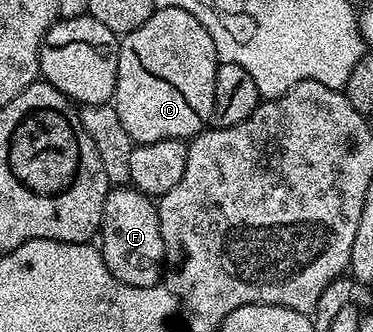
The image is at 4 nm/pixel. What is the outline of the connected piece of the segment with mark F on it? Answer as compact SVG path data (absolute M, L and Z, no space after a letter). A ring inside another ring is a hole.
M117 185L105 198L99 232L99 250L107 269L123 285L156 287L162 282L165 269L165 246L159 229L157 203L132 185Z

